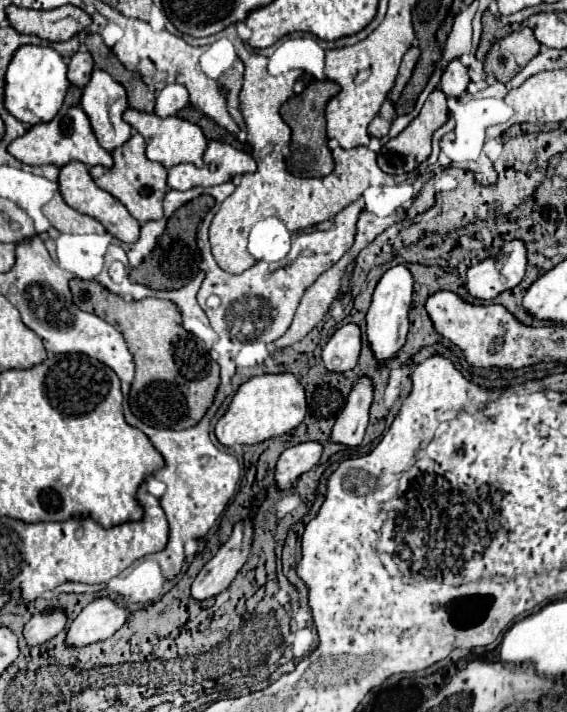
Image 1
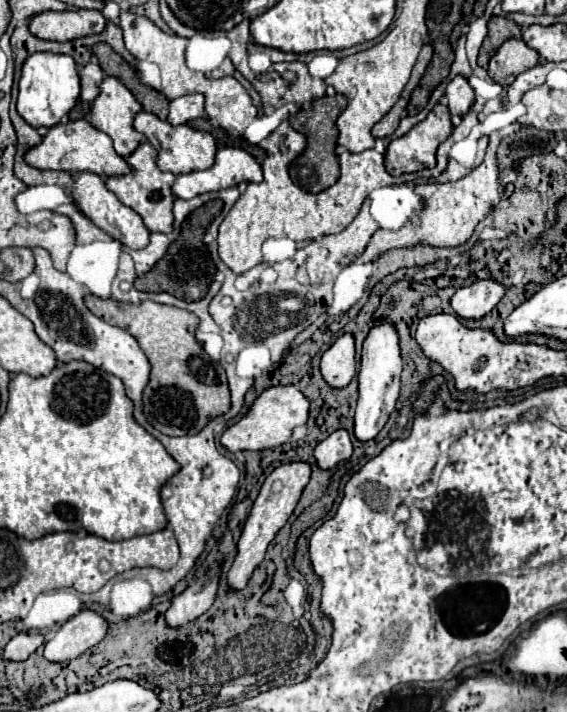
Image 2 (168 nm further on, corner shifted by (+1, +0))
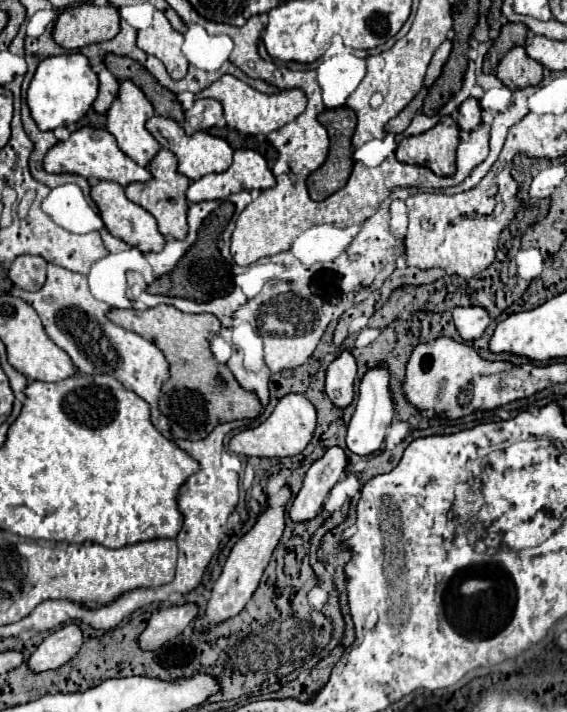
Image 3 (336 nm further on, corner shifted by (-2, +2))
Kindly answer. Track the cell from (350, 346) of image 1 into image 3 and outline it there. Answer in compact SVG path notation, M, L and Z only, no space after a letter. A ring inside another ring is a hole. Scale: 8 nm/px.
M349 350L341 352L337 360L327 368L327 384L325 384L327 396L341 410L347 408L353 400L355 376L357 376L357 366Z

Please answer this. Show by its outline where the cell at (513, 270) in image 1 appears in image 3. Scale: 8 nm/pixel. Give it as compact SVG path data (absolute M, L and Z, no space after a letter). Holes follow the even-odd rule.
M479 306L455 308L451 312L451 316L453 316L453 322L455 322L455 328L457 328L459 336L465 342L471 342L471 340L477 340L479 336L483 336L485 328L491 322L487 310L485 308L479 308Z

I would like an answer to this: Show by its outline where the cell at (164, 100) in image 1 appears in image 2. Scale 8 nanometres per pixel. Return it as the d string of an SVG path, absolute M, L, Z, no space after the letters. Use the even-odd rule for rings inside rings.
M184 94L184 96L170 100L168 122L172 126L180 126L180 124L186 124L196 118L206 118L202 94Z

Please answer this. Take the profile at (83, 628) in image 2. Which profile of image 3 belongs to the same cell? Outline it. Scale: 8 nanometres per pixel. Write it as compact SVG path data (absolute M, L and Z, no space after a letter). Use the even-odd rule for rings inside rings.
M67 624L59 628L57 632L49 634L37 650L29 656L27 666L31 672L47 672L47 670L57 670L65 662L77 656L79 648L83 644L83 634L77 624Z

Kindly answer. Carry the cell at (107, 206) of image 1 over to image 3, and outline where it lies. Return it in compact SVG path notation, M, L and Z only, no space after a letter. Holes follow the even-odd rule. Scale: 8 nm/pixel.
M99 182L91 188L91 198L99 208L99 214L105 222L105 228L115 236L121 238L123 242L127 242L129 246L139 248L141 252L161 252L161 248L165 246L165 238L157 228L157 220L139 204L133 204L127 196L123 186L115 184L115 182Z

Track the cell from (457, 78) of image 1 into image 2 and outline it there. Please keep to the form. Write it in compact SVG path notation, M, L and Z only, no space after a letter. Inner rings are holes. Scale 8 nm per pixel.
M454 76L446 86L444 98L446 98L446 104L448 104L450 112L462 116L462 114L466 114L466 110L474 102L474 90L464 76Z

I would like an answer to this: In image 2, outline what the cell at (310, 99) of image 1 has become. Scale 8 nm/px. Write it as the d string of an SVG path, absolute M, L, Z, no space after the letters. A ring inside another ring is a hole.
M324 94L324 96L314 98L308 106L302 106L294 114L290 114L288 120L292 122L292 128L306 136L304 152L292 162L292 170L298 170L298 172L290 172L290 178L296 186L300 186L308 192L320 192L338 180L340 172L338 172L338 158L334 152L336 136L338 136L336 118L346 108L346 104L348 104L348 100L342 94L334 94L334 96Z

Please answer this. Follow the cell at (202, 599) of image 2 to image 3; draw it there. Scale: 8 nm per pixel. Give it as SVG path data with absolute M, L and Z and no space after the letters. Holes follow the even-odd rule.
M195 604L171 606L155 612L147 622L147 628L137 638L137 646L141 650L159 650L161 646L177 638L195 620L195 616L197 616Z

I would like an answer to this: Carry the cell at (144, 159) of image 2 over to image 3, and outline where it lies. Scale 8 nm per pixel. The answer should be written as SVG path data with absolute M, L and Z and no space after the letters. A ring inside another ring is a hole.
M159 150L159 154L151 160L151 164L147 166L149 172L153 174L153 180L149 182L135 182L135 184L129 184L125 188L125 194L131 202L143 206L147 212L151 212L159 224L159 232L165 236L165 238L175 238L175 240L183 240L187 236L187 210L189 210L189 204L187 204L187 198L185 198L185 192L191 184L191 180L183 174L177 172L177 158L171 150Z

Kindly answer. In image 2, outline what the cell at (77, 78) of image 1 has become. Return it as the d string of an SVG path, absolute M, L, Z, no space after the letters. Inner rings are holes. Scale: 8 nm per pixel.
M92 60L86 66L78 66L78 76L80 76L80 90L82 90L80 98L90 102L98 94L98 84L104 78L104 72L98 66L98 62Z

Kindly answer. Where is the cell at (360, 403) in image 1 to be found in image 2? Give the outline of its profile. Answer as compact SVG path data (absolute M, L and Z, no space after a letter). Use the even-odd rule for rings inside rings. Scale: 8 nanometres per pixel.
M338 428L316 446L314 458L320 468L332 468L340 460L348 460L352 456L352 450L354 446L350 440L350 432L344 428Z

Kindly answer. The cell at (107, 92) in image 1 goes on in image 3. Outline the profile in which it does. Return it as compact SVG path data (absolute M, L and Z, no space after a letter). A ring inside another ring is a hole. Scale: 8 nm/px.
M131 80L121 82L119 94L115 98L115 102L111 104L109 112L107 112L107 130L117 138L119 148L131 158L135 160L139 166L147 166L151 162L151 158L159 152L159 144L157 140L147 132L145 122L155 116L155 110L151 106L151 102L145 98L145 94L141 92L141 88L137 88Z

